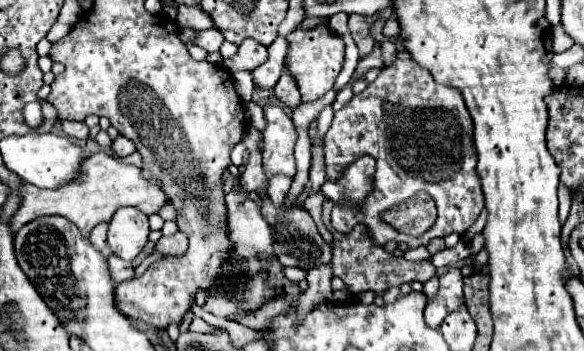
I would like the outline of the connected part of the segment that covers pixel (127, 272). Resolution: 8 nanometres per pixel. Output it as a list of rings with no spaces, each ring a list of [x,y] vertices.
[[[110,255],[110,257],[108,257],[108,265],[110,265],[112,279],[114,279],[116,283],[122,283],[122,281],[128,281],[128,279],[134,277],[134,267],[132,267],[132,263],[122,261],[122,259],[116,257],[116,255]]]

